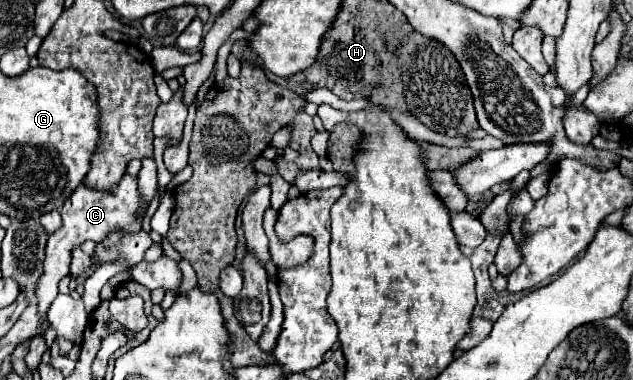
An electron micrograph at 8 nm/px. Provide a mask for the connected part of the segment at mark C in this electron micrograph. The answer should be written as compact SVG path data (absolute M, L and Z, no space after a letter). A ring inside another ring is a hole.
M124 175L114 189L100 191L92 189L86 183L80 183L72 195L62 205L62 227L54 231L54 235L48 237L46 245L46 261L44 261L44 275L38 283L36 295L38 295L38 311L44 315L50 307L50 303L58 295L58 281L68 275L72 249L80 247L84 241L100 243L108 233L112 231L124 231L124 233L138 233L142 229L142 209L146 207L146 201L138 195L138 179L134 175Z

